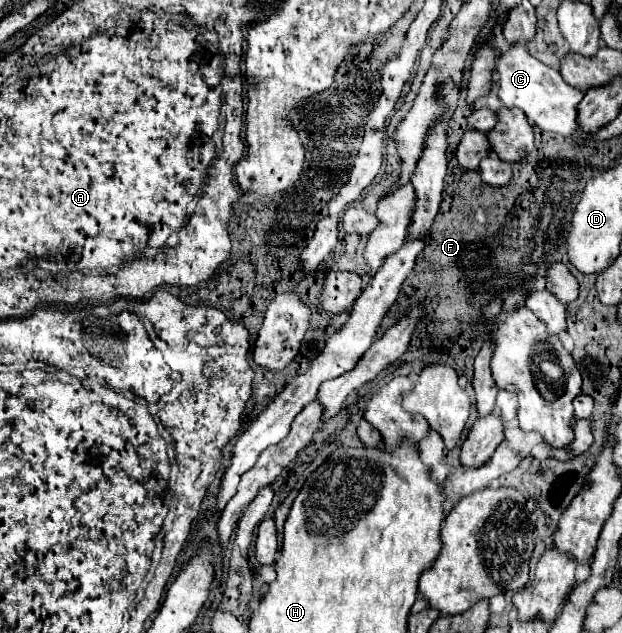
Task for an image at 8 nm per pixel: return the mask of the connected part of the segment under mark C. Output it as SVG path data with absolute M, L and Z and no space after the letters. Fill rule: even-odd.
M514 44L508 48L508 52L500 54L496 66L496 82L498 98L502 104L506 108L520 108L538 128L560 136L572 136L576 132L578 96L582 96L582 92L566 86L560 72L530 56L522 44Z

